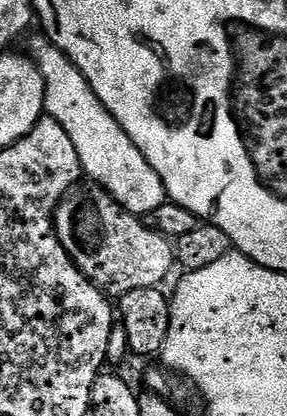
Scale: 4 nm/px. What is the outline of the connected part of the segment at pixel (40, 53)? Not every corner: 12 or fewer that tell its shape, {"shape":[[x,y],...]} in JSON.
{"shape":[[43,33],[28,50],[45,113],[83,173],[129,212],[162,179],[76,65]]}

